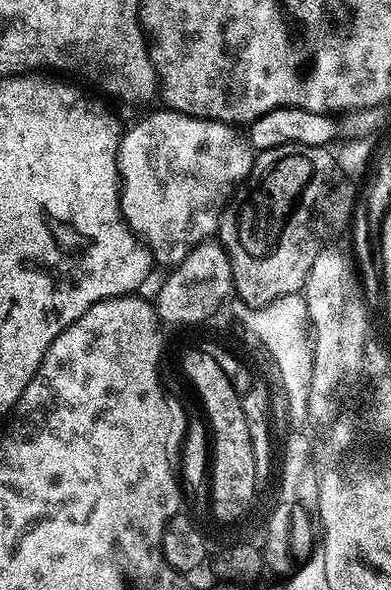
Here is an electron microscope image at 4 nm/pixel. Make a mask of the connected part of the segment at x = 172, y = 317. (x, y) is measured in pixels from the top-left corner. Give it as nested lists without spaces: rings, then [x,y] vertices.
[[[207,239],[190,250],[190,254],[169,272],[165,274],[162,289],[156,298],[156,308],[159,322],[170,325],[198,325],[206,321],[226,301],[226,296],[231,296],[234,288],[232,267],[230,266],[230,253],[227,246],[217,239]]]

